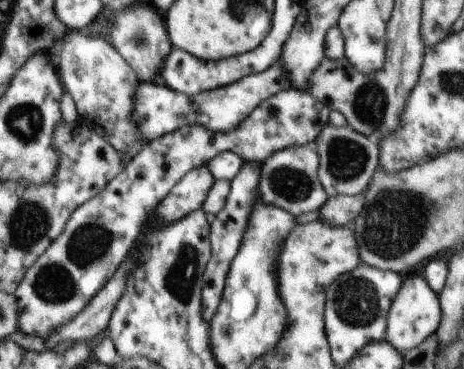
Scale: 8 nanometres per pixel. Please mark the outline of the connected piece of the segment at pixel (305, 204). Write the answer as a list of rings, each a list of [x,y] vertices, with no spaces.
[[[314,142],[274,152],[261,163],[260,199],[296,217],[304,212],[319,211],[328,200],[327,192],[318,176],[319,163]]]

